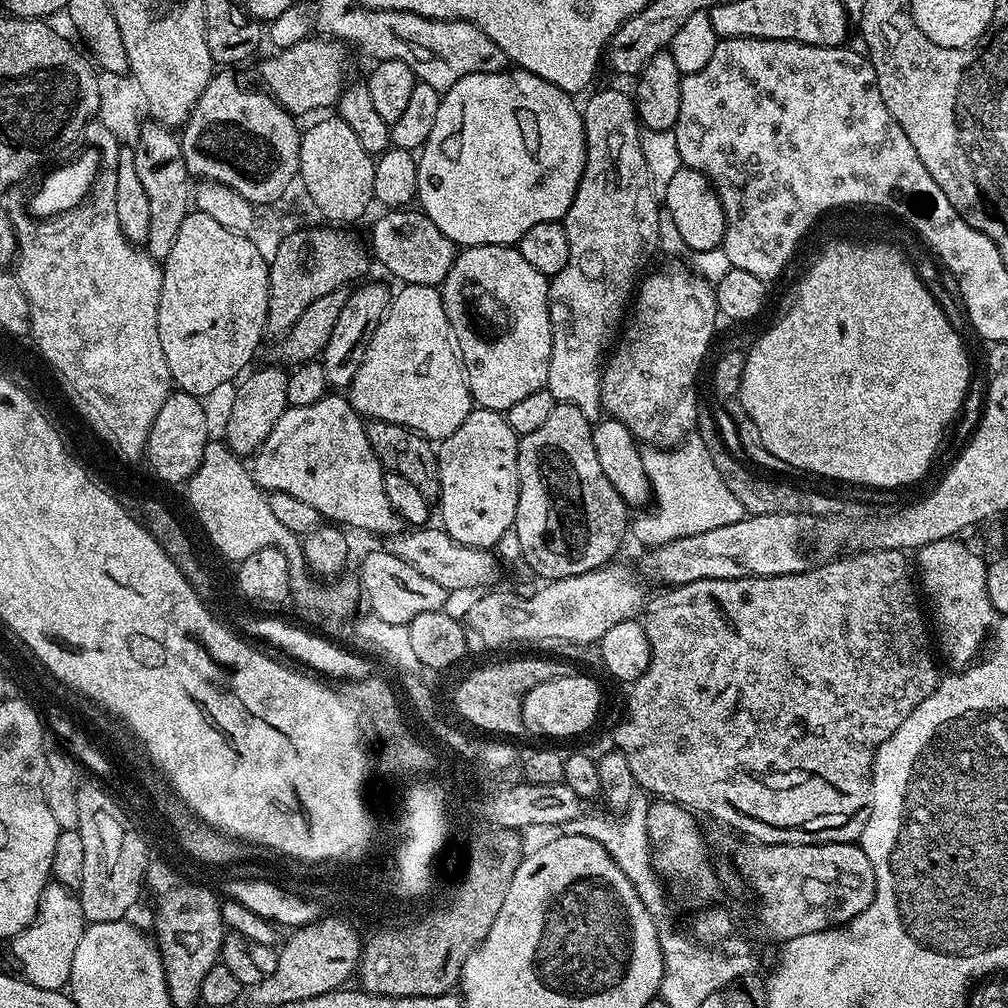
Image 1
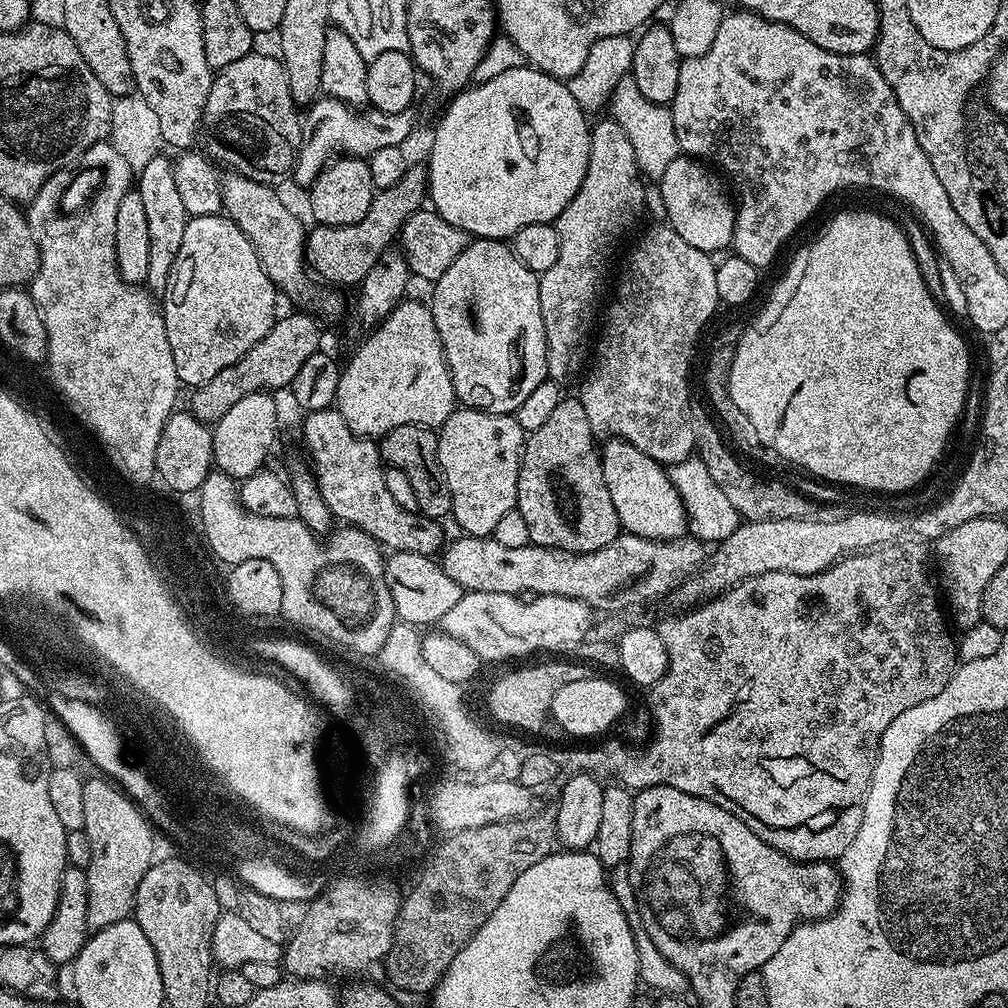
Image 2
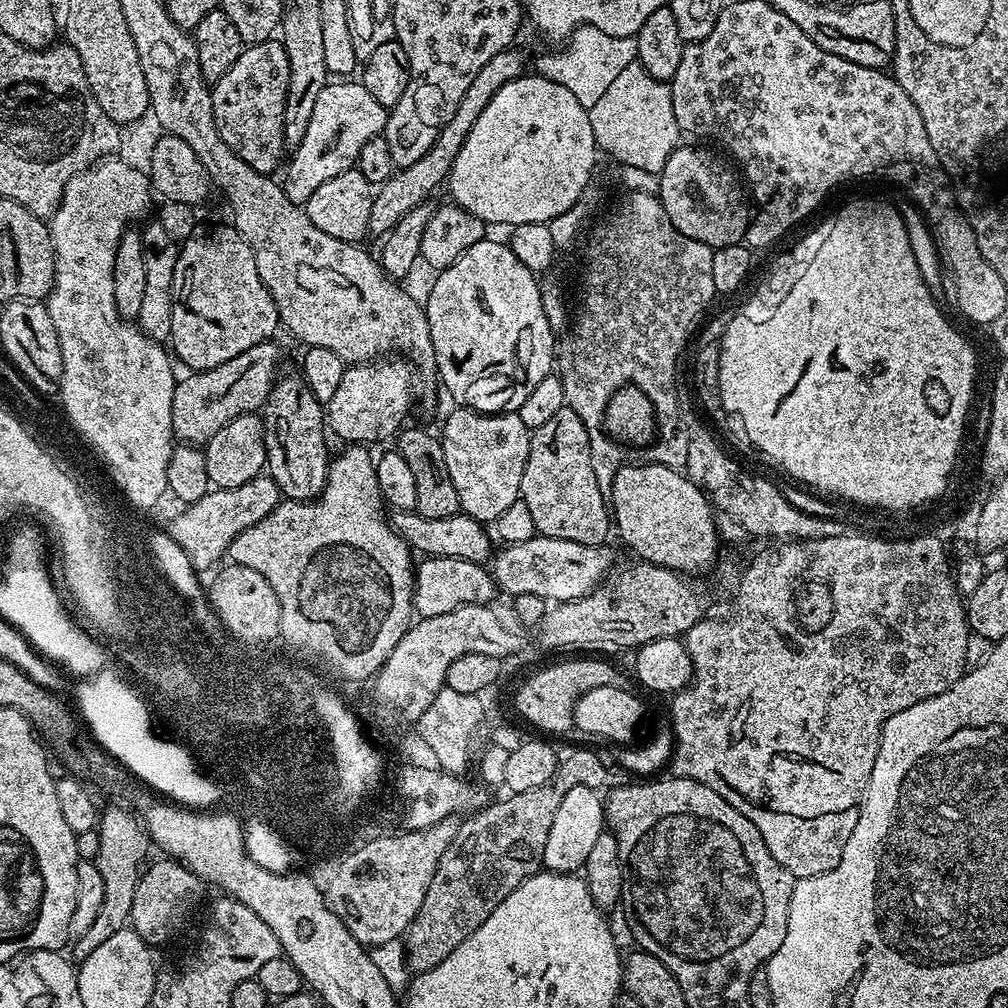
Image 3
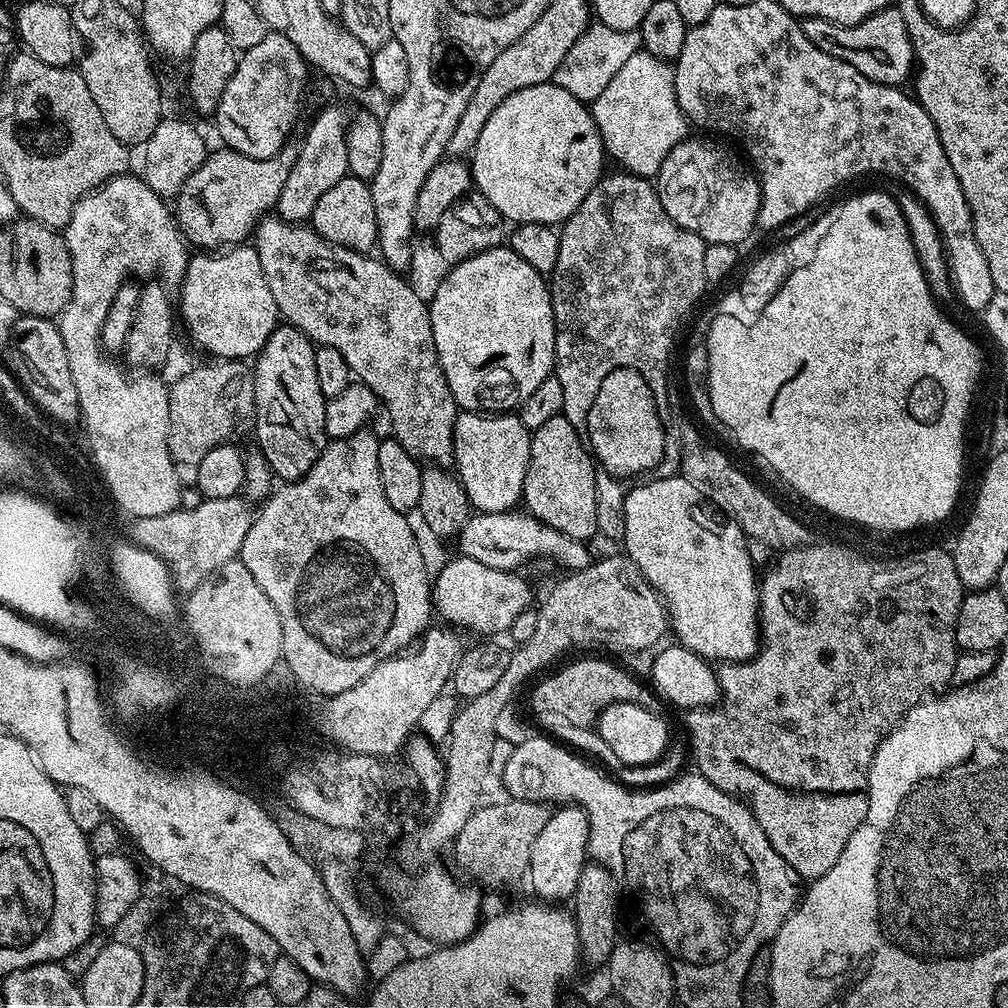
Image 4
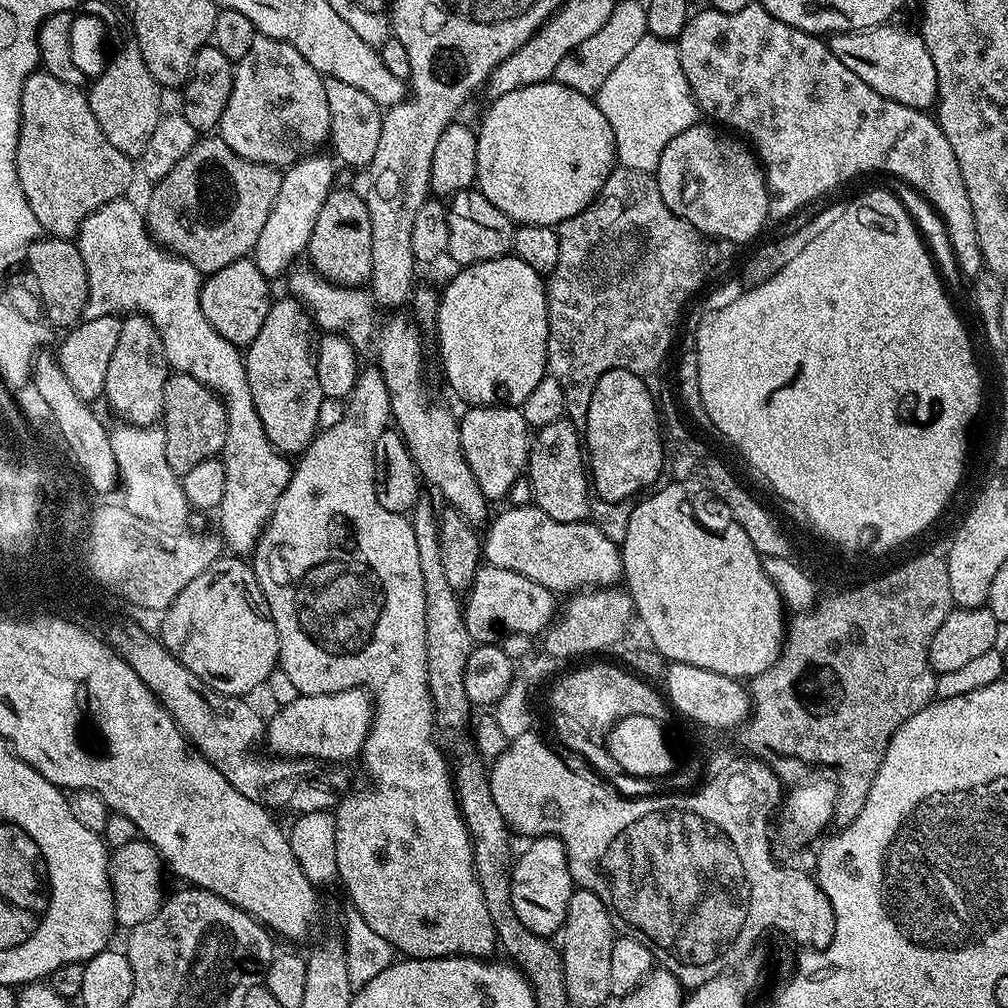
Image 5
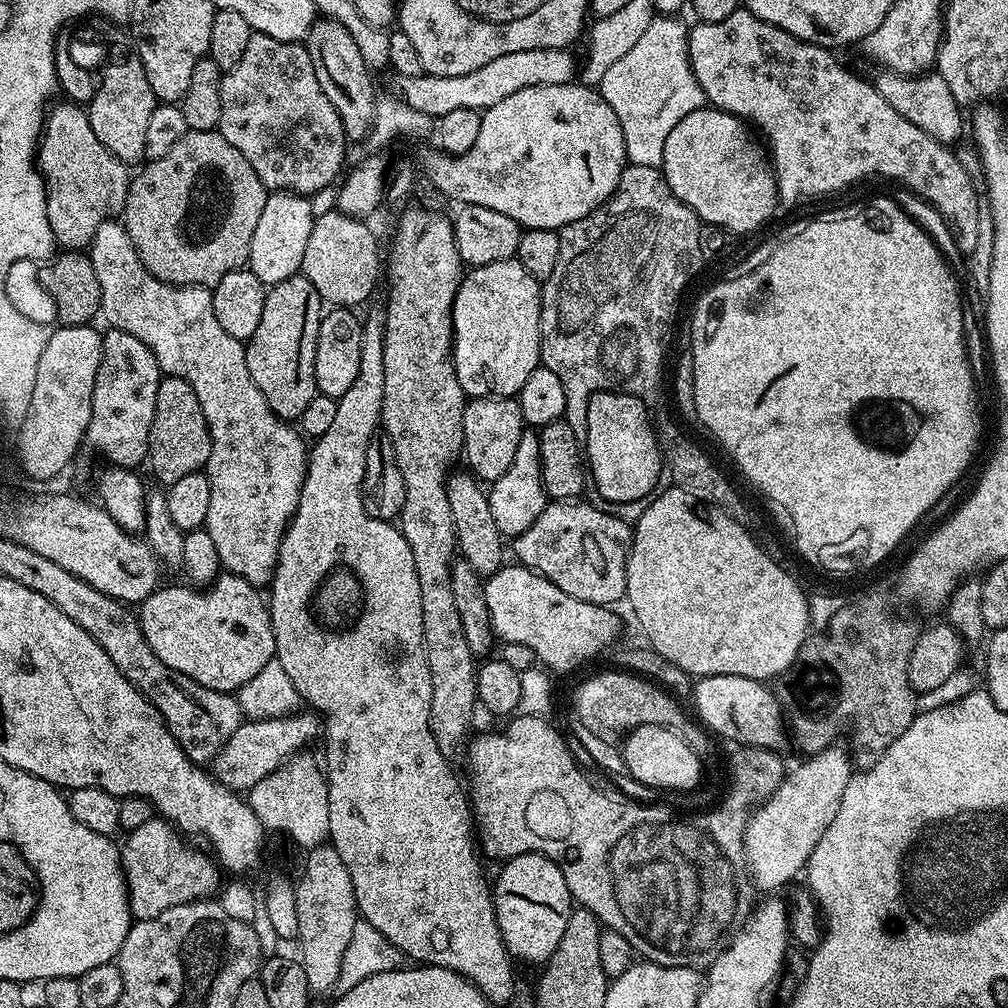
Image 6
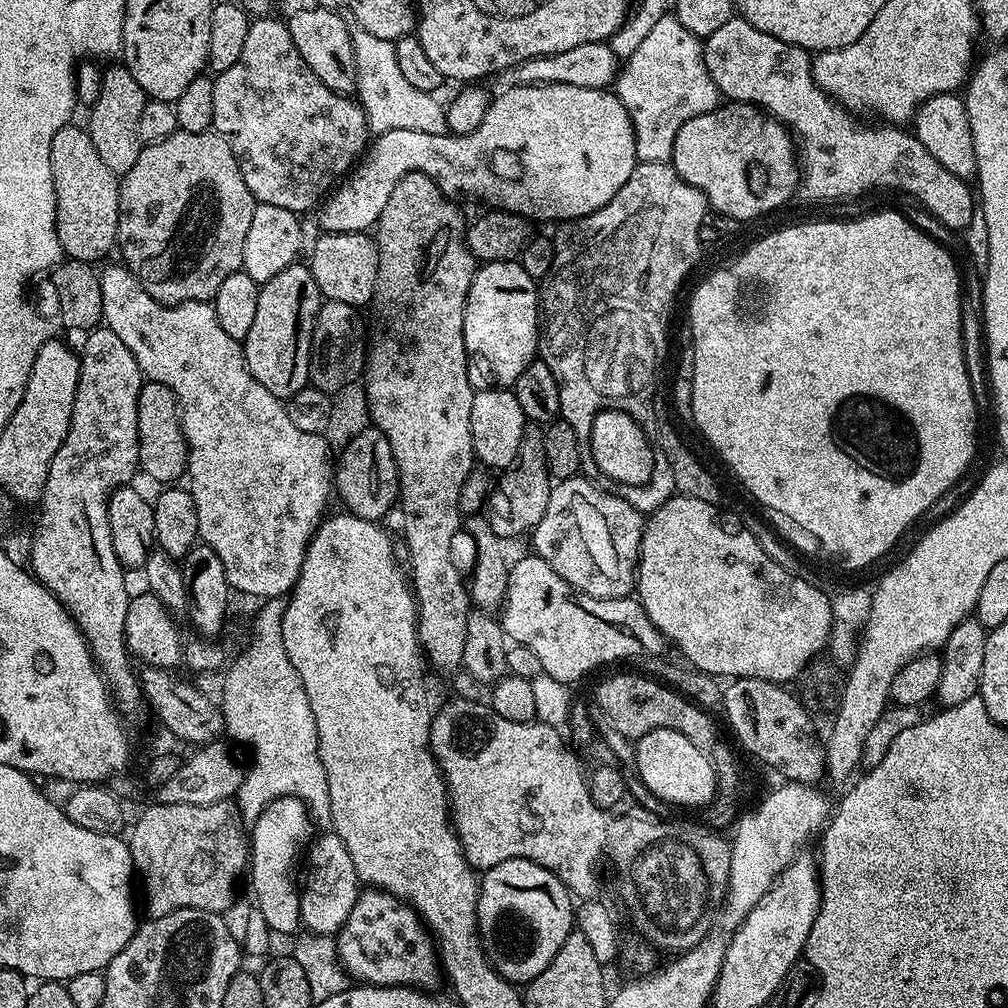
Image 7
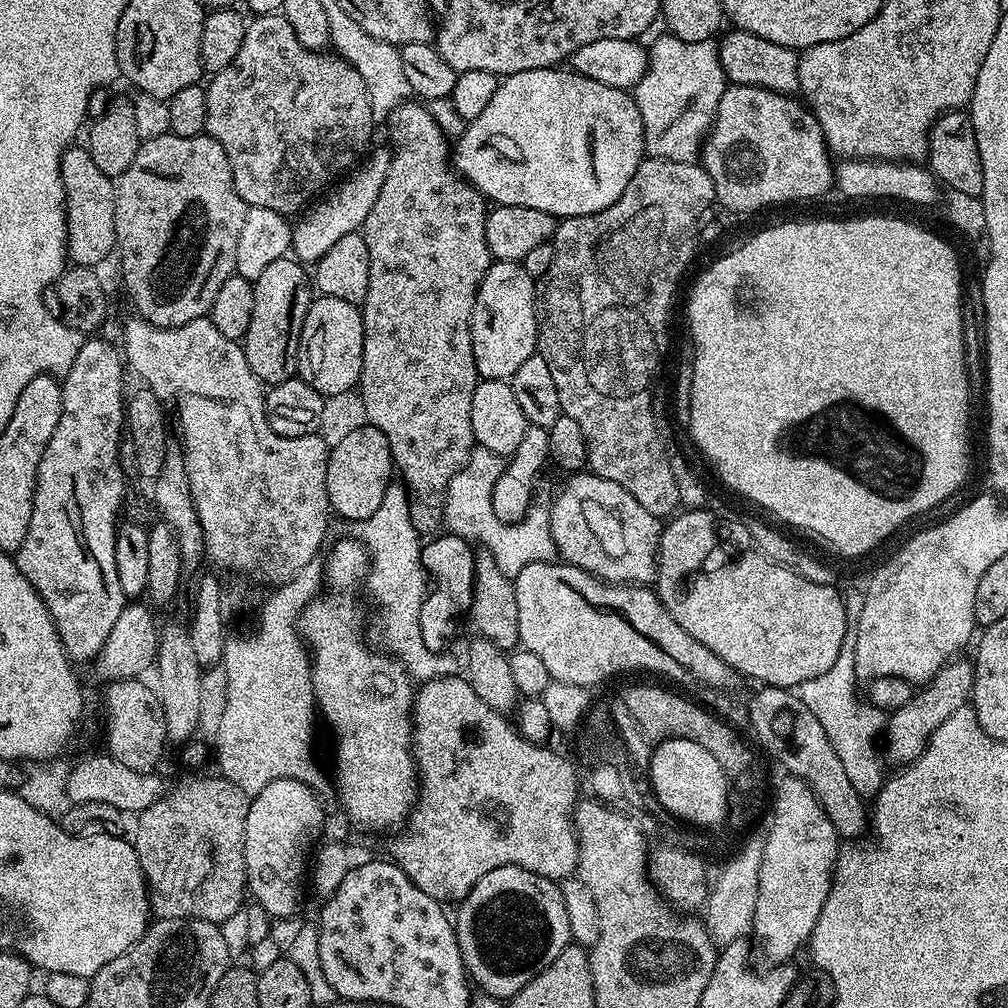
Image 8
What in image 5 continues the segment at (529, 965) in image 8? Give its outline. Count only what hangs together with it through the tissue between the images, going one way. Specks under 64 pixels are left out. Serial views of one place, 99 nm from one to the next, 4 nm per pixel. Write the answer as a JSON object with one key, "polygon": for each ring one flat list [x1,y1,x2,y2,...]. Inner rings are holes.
{"polygon":[[541,836,512,865,510,902,514,902,514,914,536,936,552,938,564,927,566,910,574,891,572,875,568,869,568,855,564,844,555,836]]}

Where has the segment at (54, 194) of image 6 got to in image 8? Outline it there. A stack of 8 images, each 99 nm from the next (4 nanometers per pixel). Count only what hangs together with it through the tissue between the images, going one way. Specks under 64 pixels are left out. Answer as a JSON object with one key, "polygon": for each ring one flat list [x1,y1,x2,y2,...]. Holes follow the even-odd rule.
{"polygon":[[73,146,64,151,60,173,64,187,64,217,68,220,67,259,82,268,96,268,108,255,113,255,116,247,116,185,113,177,102,174,102,170,94,166,94,158,90,158,84,146]]}

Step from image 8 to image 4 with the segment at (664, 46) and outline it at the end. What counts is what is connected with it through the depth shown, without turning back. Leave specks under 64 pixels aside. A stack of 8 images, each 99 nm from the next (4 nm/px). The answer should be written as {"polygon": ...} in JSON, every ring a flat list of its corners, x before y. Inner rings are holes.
{"polygon":[[639,51,631,55,622,65,622,70,611,78,602,94,590,104,594,122,600,131,605,153,617,160,619,167,633,176,654,178,660,172,662,162,666,162,666,154,674,150,686,139,686,121,684,111,678,106,676,97,676,74,673,65,666,60,654,58,654,54]]}

